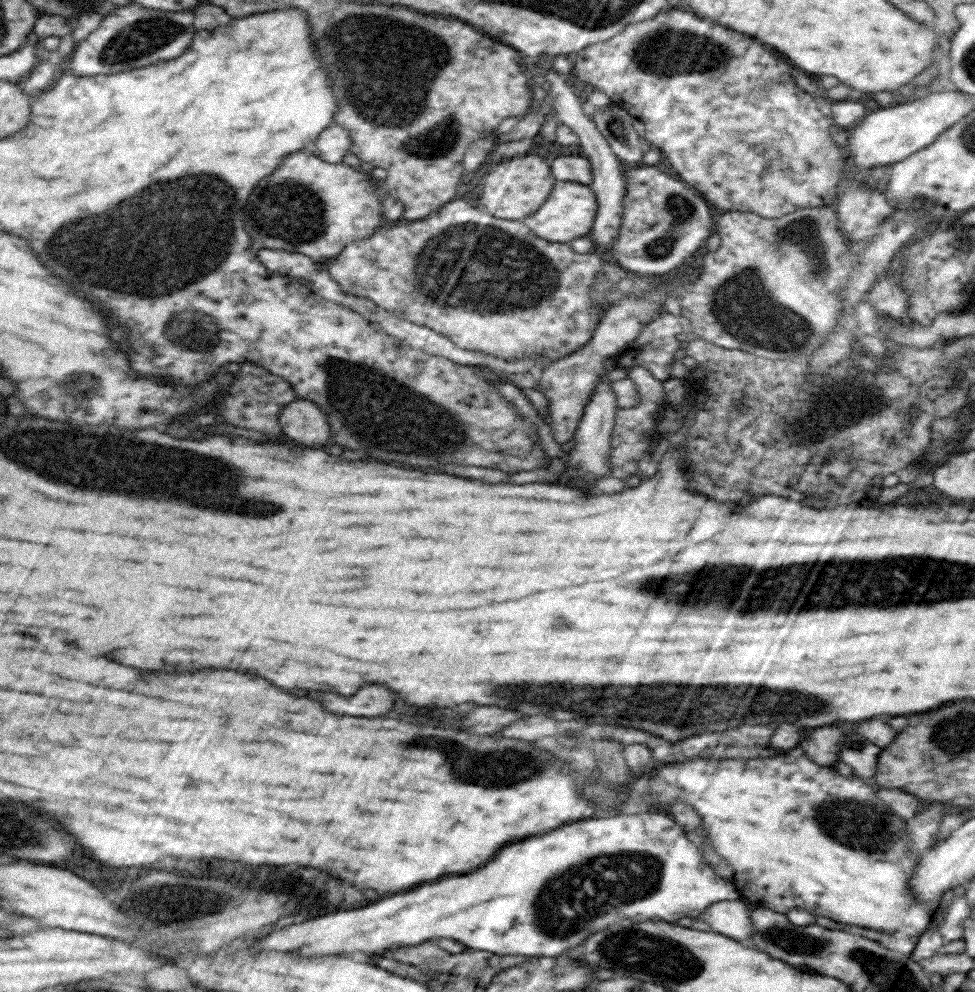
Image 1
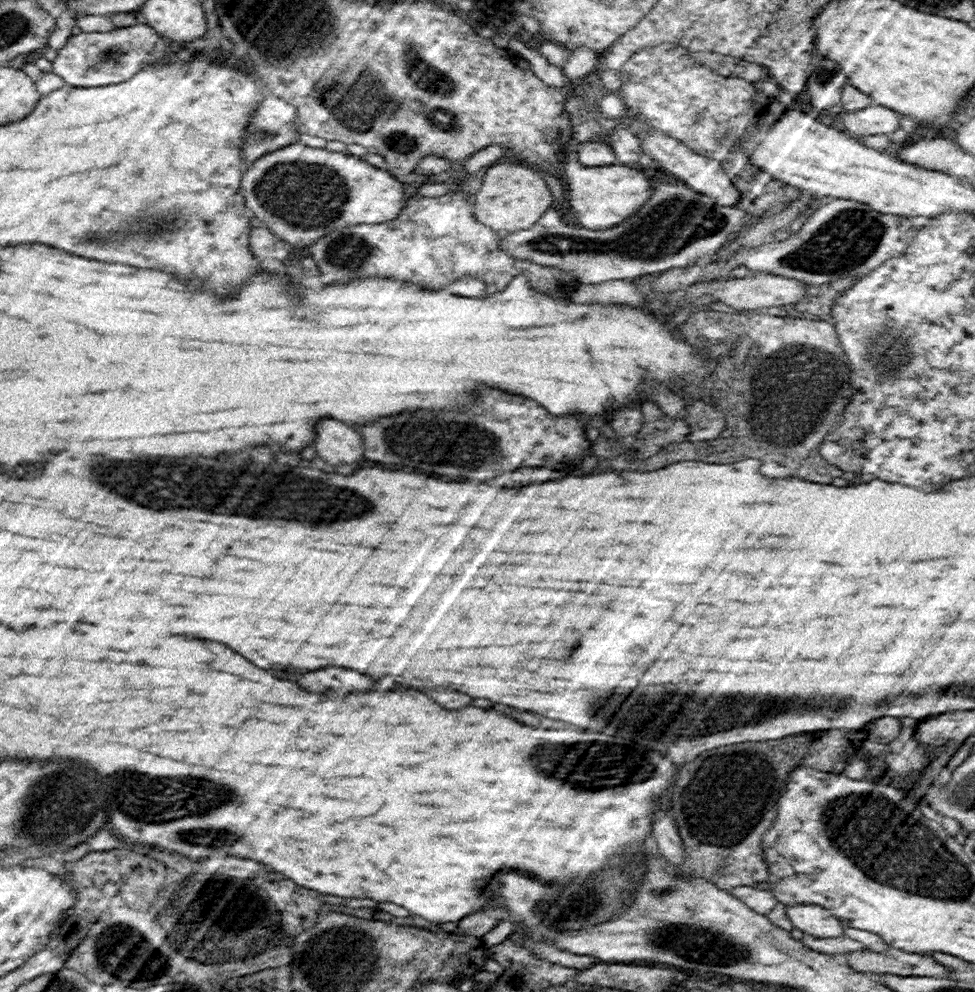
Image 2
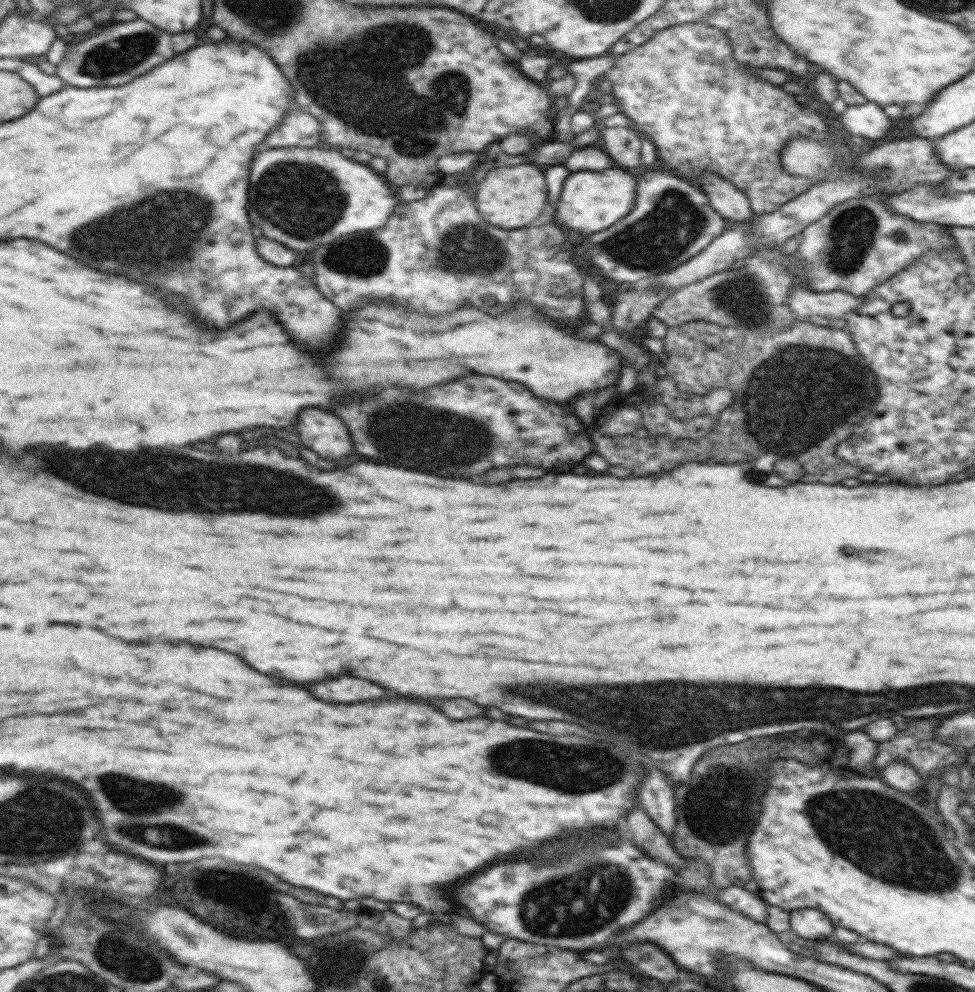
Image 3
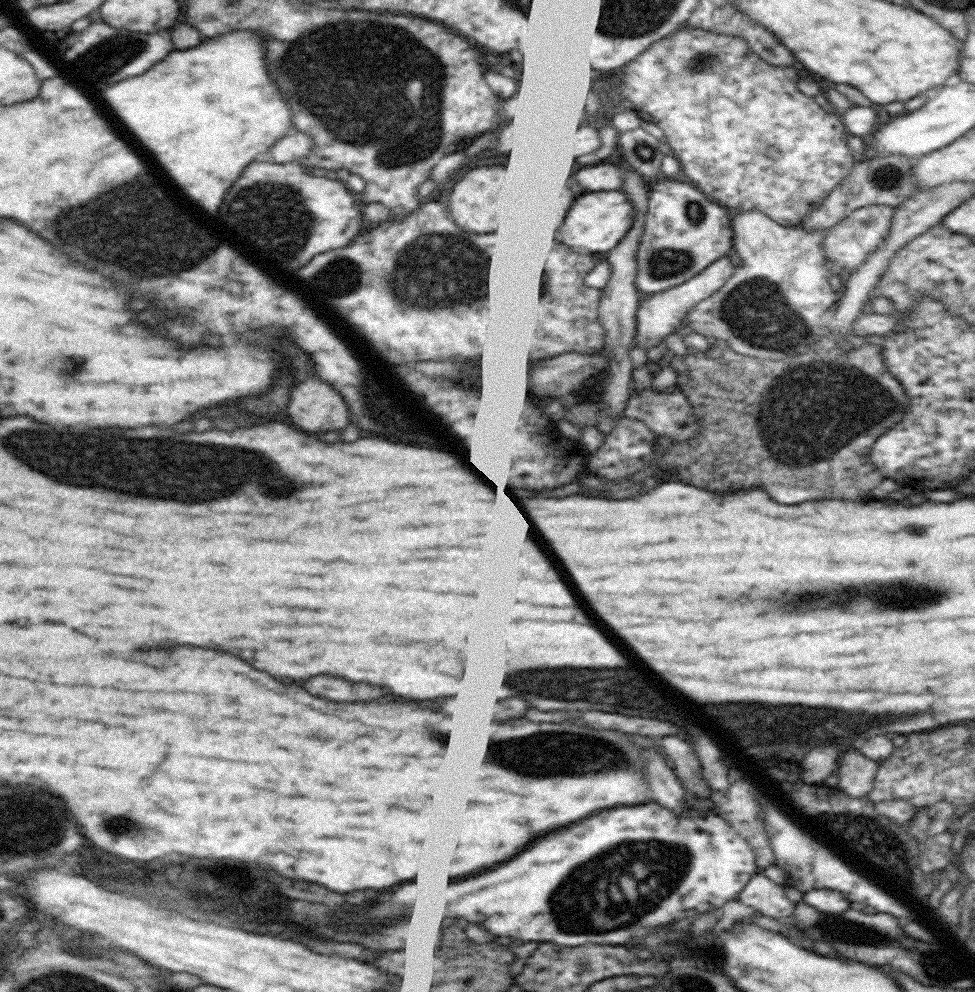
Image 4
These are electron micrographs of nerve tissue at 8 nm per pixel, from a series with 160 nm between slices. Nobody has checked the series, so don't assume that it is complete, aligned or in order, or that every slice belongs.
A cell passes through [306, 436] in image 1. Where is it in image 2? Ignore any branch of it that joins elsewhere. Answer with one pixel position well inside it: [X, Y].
[338, 444]

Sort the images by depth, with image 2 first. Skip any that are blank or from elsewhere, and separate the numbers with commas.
2, 3, 4, 1

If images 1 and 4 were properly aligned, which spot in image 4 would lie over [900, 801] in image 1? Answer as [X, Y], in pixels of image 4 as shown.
[891, 820]

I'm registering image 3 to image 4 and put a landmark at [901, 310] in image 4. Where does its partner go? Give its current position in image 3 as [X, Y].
[897, 304]

